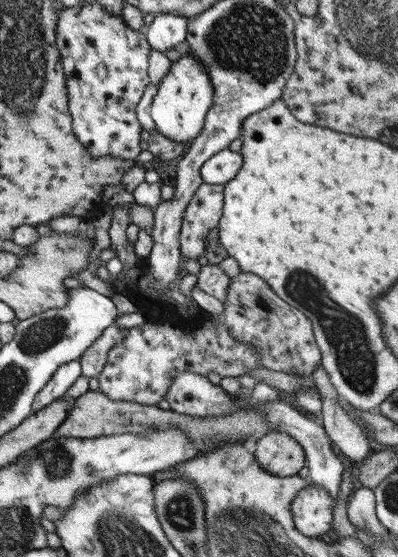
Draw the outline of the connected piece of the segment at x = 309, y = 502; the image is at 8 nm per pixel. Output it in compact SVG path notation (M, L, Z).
M315 484L299 490L290 506L297 530L308 537L319 537L332 528L333 508L332 496Z

